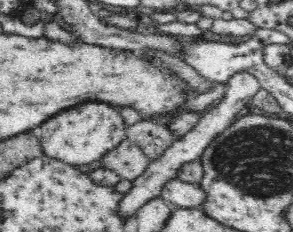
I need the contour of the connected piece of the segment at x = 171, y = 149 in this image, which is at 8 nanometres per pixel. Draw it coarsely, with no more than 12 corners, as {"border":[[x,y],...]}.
{"border":[[249,73],[233,74],[225,94],[199,122],[132,180],[121,212],[161,196],[197,161],[261,90]]}

